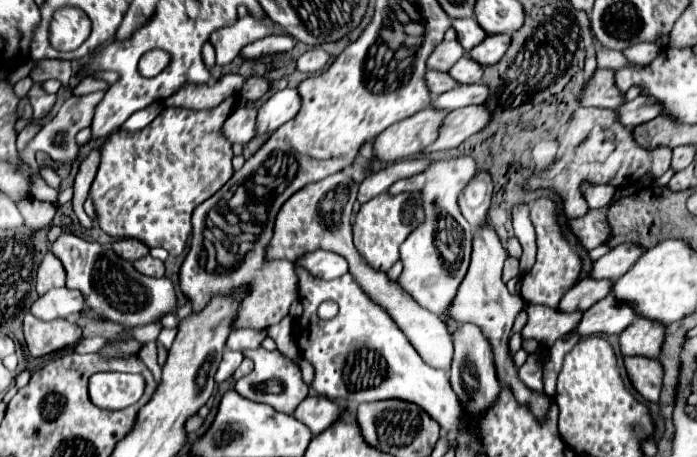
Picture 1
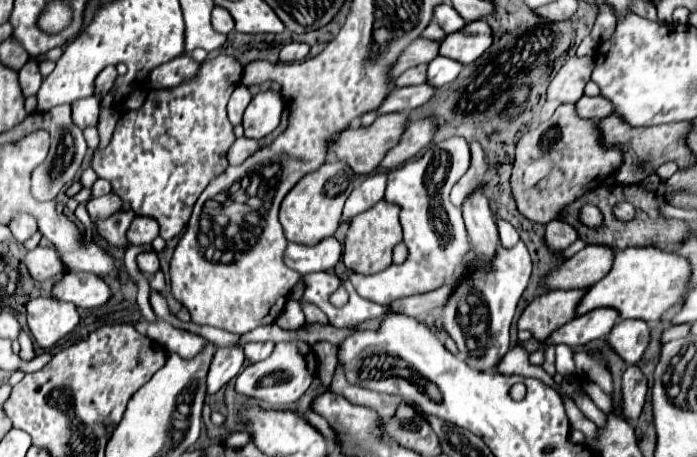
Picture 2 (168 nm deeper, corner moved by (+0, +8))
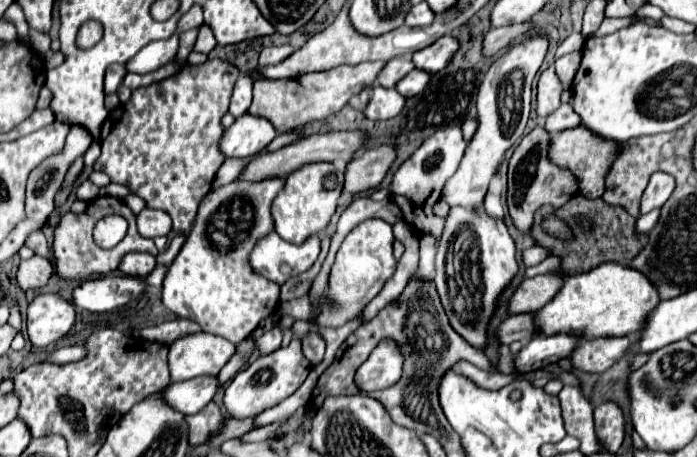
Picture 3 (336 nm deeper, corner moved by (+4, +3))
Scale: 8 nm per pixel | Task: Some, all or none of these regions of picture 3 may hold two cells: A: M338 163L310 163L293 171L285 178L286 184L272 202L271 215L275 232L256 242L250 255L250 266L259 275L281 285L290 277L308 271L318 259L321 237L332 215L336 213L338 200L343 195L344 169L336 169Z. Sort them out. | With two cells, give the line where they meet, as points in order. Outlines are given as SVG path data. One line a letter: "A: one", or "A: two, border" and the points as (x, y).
A: two, border (275, 232), (294, 244), (300, 244), (313, 234), (319, 235)

